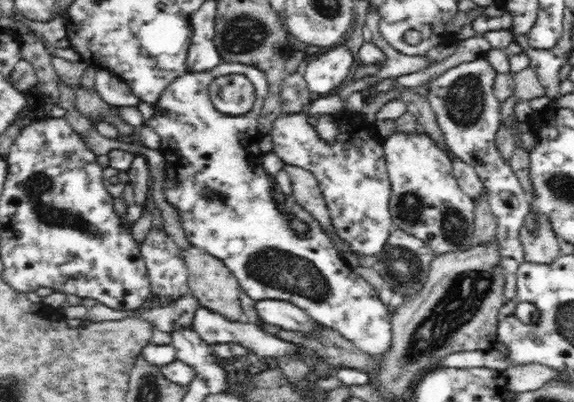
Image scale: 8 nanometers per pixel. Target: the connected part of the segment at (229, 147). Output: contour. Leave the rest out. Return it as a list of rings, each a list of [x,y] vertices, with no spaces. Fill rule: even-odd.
[[[221,61],[218,67],[210,68],[207,71],[187,70],[183,76],[174,80],[172,85],[169,85],[166,91],[163,93],[158,101],[158,105],[154,106],[154,115],[152,119],[146,121],[146,126],[152,128],[156,134],[160,137],[160,147],[158,150],[164,156],[164,198],[168,201],[168,204],[172,205],[177,210],[181,226],[188,239],[190,245],[200,248],[200,250],[207,252],[208,254],[220,259],[224,265],[232,271],[232,274],[236,277],[240,290],[247,294],[252,300],[284,300],[295,304],[300,307],[302,311],[306,311],[307,315],[314,319],[317,323],[324,327],[331,328],[332,330],[340,333],[345,339],[352,341],[360,350],[367,352],[371,355],[383,354],[388,352],[390,345],[392,344],[392,329],[391,329],[391,315],[388,313],[388,308],[380,300],[379,293],[374,291],[374,288],[362,279],[352,268],[352,264],[348,264],[348,260],[344,260],[344,256],[340,256],[340,248],[336,248],[336,244],[332,243],[332,236],[328,236],[328,232],[324,232],[324,228],[304,210],[296,201],[295,198],[290,195],[284,196],[284,202],[277,202],[275,200],[275,194],[279,188],[274,178],[271,178],[269,174],[264,170],[264,135],[266,131],[263,129],[262,124],[259,123],[259,116],[263,111],[263,103],[269,92],[269,82],[267,81],[266,73],[260,71],[253,65],[229,63]],[[233,72],[237,72],[240,75],[246,75],[252,82],[255,89],[255,102],[252,110],[247,114],[226,115],[216,110],[209,97],[209,88],[211,83],[219,77],[230,75]],[[292,218],[297,218],[301,222],[307,225],[307,230],[304,233],[296,233],[292,229]]]

